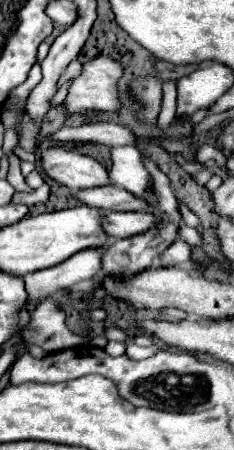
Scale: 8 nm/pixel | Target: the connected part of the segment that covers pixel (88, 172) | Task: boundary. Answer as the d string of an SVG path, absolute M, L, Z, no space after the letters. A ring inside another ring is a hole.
M56 145L40 153L40 167L50 179L70 187L72 191L100 187L108 183L108 173L98 161Z

